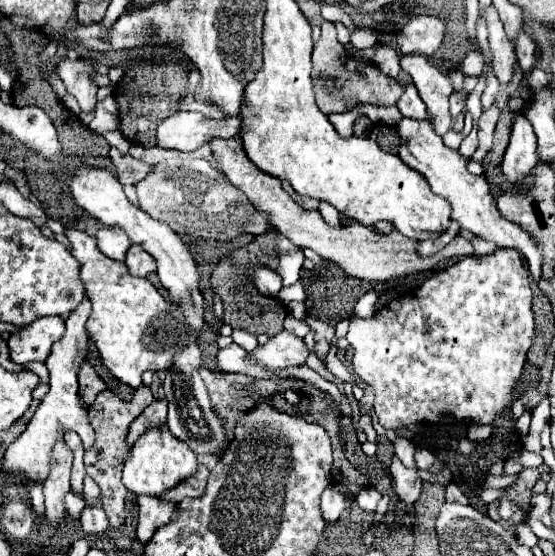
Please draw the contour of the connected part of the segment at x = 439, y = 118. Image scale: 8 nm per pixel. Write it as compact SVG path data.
M419 54L401 56L401 68L411 74L415 88L427 106L431 126L439 136L443 136L455 126L455 120L449 114L449 96L453 92L449 78Z

